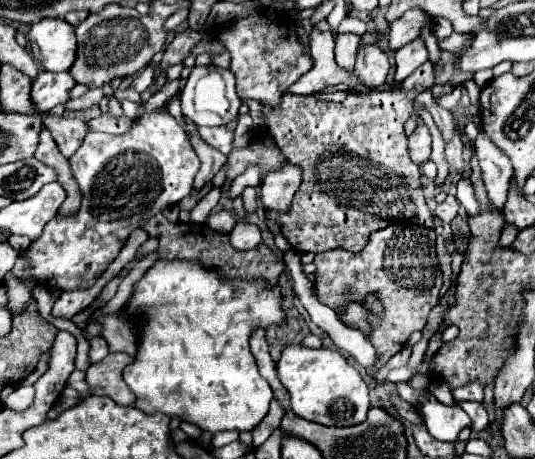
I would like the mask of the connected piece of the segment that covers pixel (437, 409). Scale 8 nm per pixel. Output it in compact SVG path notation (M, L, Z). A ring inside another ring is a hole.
M405 382L397 384L399 396L409 402L423 418L429 434L441 442L457 440L461 428L471 426L471 418L459 408L441 404L429 390L413 390Z

